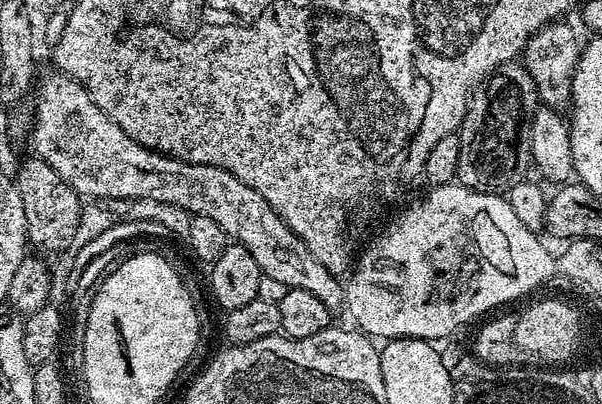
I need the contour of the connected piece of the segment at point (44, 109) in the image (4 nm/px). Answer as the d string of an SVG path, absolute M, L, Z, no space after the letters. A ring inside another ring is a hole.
M55 74L43 80L36 98L36 114L32 130L31 150L42 158L54 171L81 196L90 200L151 200L177 205L191 215L206 215L219 224L222 233L235 243L248 249L263 274L279 280L287 289L311 292L324 302L331 312L345 305L345 287L341 279L329 272L324 264L316 260L307 245L290 228L271 205L255 189L249 188L238 177L226 169L214 165L196 165L170 155L158 154L127 136L119 125L102 112L86 93L86 89L63 74Z

